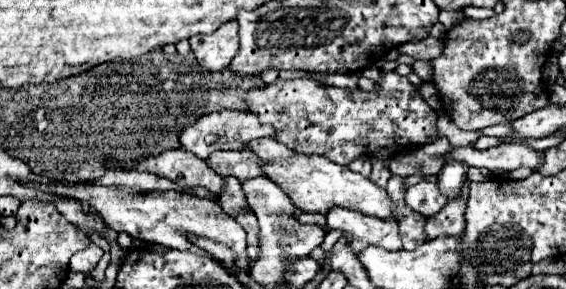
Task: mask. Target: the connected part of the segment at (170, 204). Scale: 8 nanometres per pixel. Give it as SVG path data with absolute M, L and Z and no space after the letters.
M55 183L51 189L53 189L55 195L63 195L63 197L79 201L81 209L85 213L99 215L107 227L111 227L115 231L125 231L131 237L147 241L147 243L159 243L159 245L165 245L169 249L189 251L189 253L199 253L199 255L207 255L207 253L199 251L199 247L193 247L193 243L187 243L187 237L183 235L183 231L191 231L195 235L209 237L209 239L213 239L217 243L225 243L229 249L233 249L237 253L237 267L249 269L251 261L245 255L245 231L241 229L241 225L231 215L227 215L221 209L221 205L217 201L201 199L197 195L191 195L191 193L185 193L185 191L175 191L175 189L169 189L169 191L159 191L159 189L155 189L155 191L137 191L137 189L127 189L127 187L101 187L101 185L87 185L87 183L77 183L77 185Z

